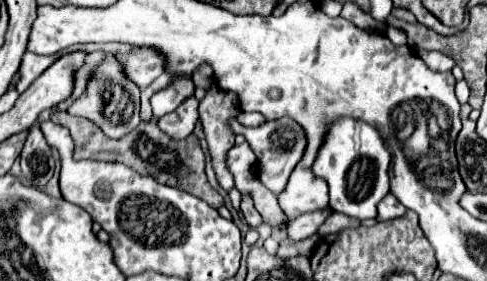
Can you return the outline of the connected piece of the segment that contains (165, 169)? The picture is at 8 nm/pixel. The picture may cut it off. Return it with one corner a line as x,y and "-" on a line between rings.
55,112
55,114
51,114
51,120
69,128
71,138
75,142
75,154
73,156
77,160
91,158
91,160
103,160
103,162
121,162
125,166
135,168
139,174
147,174
147,176
151,174
153,178
157,178
163,184
181,188
181,190
205,200
213,208
219,208
223,204
221,194
215,192
211,188
211,184
207,182
205,154
201,150
199,140
193,134
187,136
185,140
179,140
179,142
169,140
157,128
157,120
151,120
151,122
141,122
131,134
127,134
127,136
123,136
119,140
113,140
113,138
105,136
101,132
101,128
97,128
91,120
77,118
77,116
71,116
67,112

